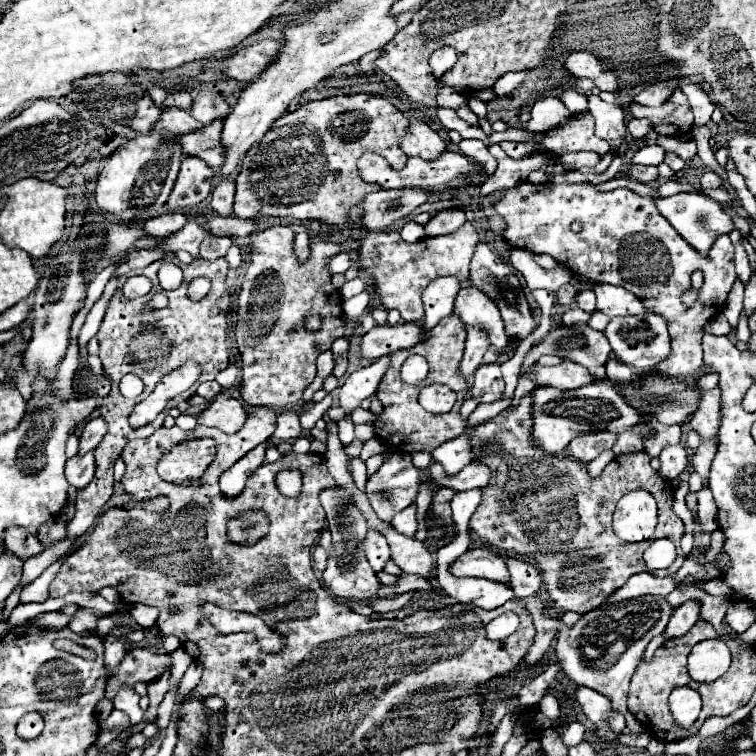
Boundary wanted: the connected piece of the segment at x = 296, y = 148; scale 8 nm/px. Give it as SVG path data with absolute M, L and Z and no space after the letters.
M352 94L352 96L334 96L334 98L324 98L324 100L314 100L314 102L308 102L304 106L300 106L298 110L294 112L286 112L276 124L282 124L278 130L274 130L274 140L268 142L266 146L262 146L258 150L258 154L248 160L244 164L244 168L240 170L240 174L236 176L236 202L234 202L234 214L240 216L240 218L258 218L258 216L284 216L284 218L296 218L296 220L318 220L318 222L324 222L328 226L336 226L336 228L342 228L342 230L354 230L354 228L348 228L348 212L360 204L360 200L364 200L364 196L372 194L376 188L376 184L368 184L360 178L360 174L356 172L356 160L364 154L364 152L374 152L374 154L380 154L384 156L392 168L400 170L404 168L408 156L402 152L400 148L400 140L404 136L404 132L408 130L408 118L392 104L388 102L386 98L382 96L376 96L376 94Z

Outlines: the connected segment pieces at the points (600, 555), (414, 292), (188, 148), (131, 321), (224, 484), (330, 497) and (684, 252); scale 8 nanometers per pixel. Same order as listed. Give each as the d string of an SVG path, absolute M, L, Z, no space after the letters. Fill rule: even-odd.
M530 394L522 398L520 410L512 414L512 434L500 432L498 420L480 426L472 434L472 456L484 462L492 470L492 480L482 488L482 502L472 518L472 530L486 538L492 546L506 554L530 556L538 562L554 562L552 568L544 568L542 580L558 610L592 610L596 608L598 594L612 594L632 574L644 568L644 550L656 538L668 538L674 542L678 556L664 574L674 574L684 562L680 552L680 540L684 536L684 522L672 510L672 486L662 480L656 470L650 468L650 456L646 452L624 454L614 458L598 478L586 474L586 466L572 458L552 458L528 442L532 428L532 400ZM534 458L534 460L518 460ZM644 488L658 502L658 528L656 534L638 544L618 542L610 526L616 502L630 490ZM606 552L606 554L604 554ZM600 568L600 570L596 570Z
M464 222L462 228L458 228L452 234L446 236L434 236L434 238L422 238L418 242L404 242L400 238L400 232L364 232L360 224L356 226L356 232L362 234L360 248L356 252L360 266L360 272L370 276L374 280L374 286L368 288L370 292L376 292L380 298L380 304L390 310L396 308L406 322L420 322L424 318L424 306L422 306L422 292L424 288L440 278L440 276L456 276L460 280L462 288L470 286L468 280L468 264L474 254L474 248L478 244L478 234L470 222Z
M214 120L210 126L204 126L202 130L180 136L180 146L184 150L184 156L196 156L204 160L212 170L218 170L218 166L224 160L220 144L220 128L222 120Z
M168 254L160 262L152 262L144 270L134 270L129 274L130 276L146 276L154 284L154 288L151 288L150 294L146 294L146 296L128 300L122 294L122 288L130 276L125 274L119 277L117 291L112 296L108 308L106 308L106 316L104 316L102 326L96 334L96 338L100 342L100 360L102 360L104 372L108 372L108 380L120 380L124 374L136 374L142 380L148 380L148 384L144 384L144 388L154 390L156 384L160 382L162 374L176 370L184 360L192 360L192 358L202 366L202 374L198 378L198 384L202 384L206 380L214 380L216 374L230 364L230 356L228 356L228 348L226 348L226 328L228 328L226 314L228 314L228 308L230 308L230 294L224 286L224 280L226 280L226 274L228 274L226 258L218 258L218 260L194 258L192 264L182 264L176 258L176 254ZM162 262L174 262L176 266L180 266L184 270L184 284L174 292L164 292L158 286L157 272ZM196 276L208 278L212 282L212 290L202 300L192 302L188 298L186 290L188 290L188 284ZM158 292L166 294L168 300L170 300L168 308L164 308L164 310L148 308L148 302ZM130 328L142 328L140 332L160 332L160 336L164 336L164 344L168 344L168 360L164 360L164 364L160 364L160 352L148 352L148 348L152 348L150 336L140 336L138 340L132 340Z
M260 444L260 446L252 448L234 466L230 466L226 472L222 472L222 476L220 476L220 490L222 490L222 494L226 498L236 498L244 490L244 486L246 486L248 478L252 476L252 472L258 466L262 466L266 446L268 444Z
M328 488L320 494L320 502L326 510L328 528L332 532L332 548L328 552L328 566L322 574L322 580L332 596L340 596L346 600L368 600L376 596L376 590L380 586L376 572L370 568L364 550L362 540L368 532L368 524L362 518L362 514L352 504L350 492L344 488Z
M526 180L518 186L502 188L500 196L492 198L492 208L506 222L500 234L506 244L530 250L532 254L550 254L590 282L622 286L644 300L652 312L668 320L672 352L664 362L656 364L654 372L658 376L688 380L700 370L700 328L724 308L726 296L736 280L734 244L728 236L716 238L708 254L696 252L670 222L658 214L652 198L642 198L630 190L598 192L586 182L532 184ZM572 222L582 224L578 234L570 230ZM696 270L704 274L704 286L698 302L686 308L680 296L690 288L690 276Z

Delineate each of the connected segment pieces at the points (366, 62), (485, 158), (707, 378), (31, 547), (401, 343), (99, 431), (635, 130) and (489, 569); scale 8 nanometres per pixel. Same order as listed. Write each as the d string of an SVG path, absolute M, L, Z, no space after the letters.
M376 50L376 52L370 52L370 54L362 56L362 58L358 60L360 72L362 72L364 76L368 76L368 78L376 78L376 76L378 76L378 74L376 74L376 60L378 60L380 56L384 56L384 50Z
M462 140L460 144L458 144L458 148L460 148L460 152L464 154L464 156L468 156L470 160L474 160L486 174L494 174L494 170L496 170L496 158L488 152L488 148L486 148L486 144L482 142L482 140Z
M710 373L696 380L698 390L709 390L718 386L719 376L716 373Z
M10 526L6 530L4 544L6 544L6 550L10 554L14 554L14 556L18 556L22 560L26 560L30 556L36 556L36 554L40 554L44 550L44 544L36 536L32 536L30 532L24 532L24 530L16 528L16 526Z
M402 324L402 326L382 326L372 328L362 336L360 342L360 356L364 360L376 360L380 356L392 354L402 348L410 348L418 342L422 342L426 334L422 332L420 324Z
M94 418L94 420L86 422L86 426L84 426L82 434L80 434L78 456L84 456L86 452L94 450L94 448L100 444L100 440L104 438L106 430L108 430L108 428L106 428L106 422L104 422L102 418Z
M632 118L632 120L628 122L628 132L630 132L632 138L642 138L642 136L646 136L650 130L652 130L652 126L650 126L650 122L648 122L646 118L642 118L642 120Z
M486 548L468 550L468 554L460 556L460 560L454 560L450 564L449 571L459 578L486 578L494 582L510 580L504 558Z

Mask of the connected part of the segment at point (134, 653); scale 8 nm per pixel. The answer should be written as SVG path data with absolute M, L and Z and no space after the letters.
M132 648L126 652L118 672L108 680L106 696L112 700L122 684L134 686L138 680L152 682L166 668L170 668L170 656L166 652L154 652L148 648Z

